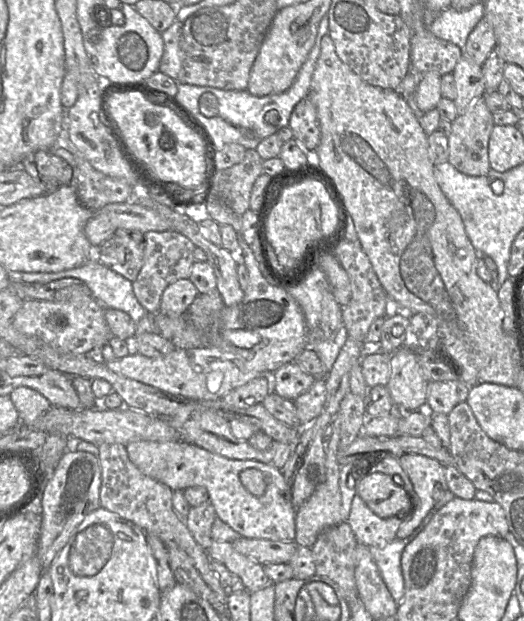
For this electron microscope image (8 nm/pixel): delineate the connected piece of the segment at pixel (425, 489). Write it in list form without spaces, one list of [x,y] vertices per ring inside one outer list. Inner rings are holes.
[[[405,454],[399,457],[399,462],[413,484],[411,504],[414,497],[416,502],[412,515],[407,516],[400,525],[397,538],[406,538],[417,528],[412,533],[414,539],[445,505],[442,505],[442,499],[449,490],[445,478],[445,466],[433,458],[420,454]]]

